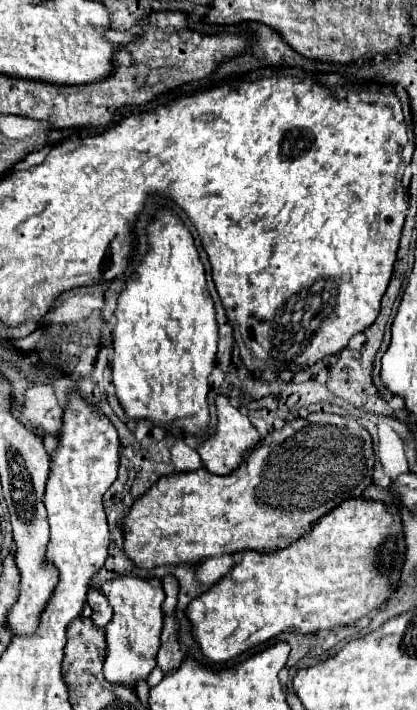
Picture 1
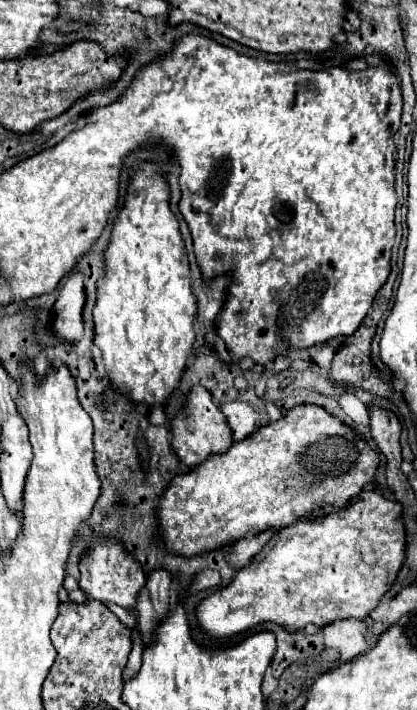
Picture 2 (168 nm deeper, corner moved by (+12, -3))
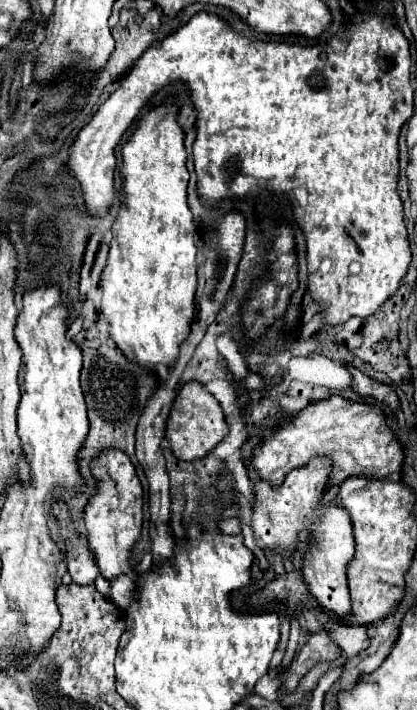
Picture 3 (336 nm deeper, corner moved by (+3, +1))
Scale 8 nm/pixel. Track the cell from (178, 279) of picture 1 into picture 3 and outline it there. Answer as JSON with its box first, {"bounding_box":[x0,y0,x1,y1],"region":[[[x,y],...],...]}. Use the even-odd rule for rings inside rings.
{"bounding_box":[101,99,197,371],"region":[[[171,99],[163,101],[137,121],[137,129],[121,147],[123,199],[119,215],[111,227],[113,239],[109,243],[107,267],[101,277],[101,311],[111,325],[113,341],[125,357],[129,357],[129,361],[135,361],[151,371],[157,369],[157,365],[171,369],[173,361],[177,361],[177,349],[189,335],[189,321],[193,321],[193,293],[197,287],[197,229],[187,207],[189,171],[185,167],[185,133],[177,123],[177,115],[179,103]]]}

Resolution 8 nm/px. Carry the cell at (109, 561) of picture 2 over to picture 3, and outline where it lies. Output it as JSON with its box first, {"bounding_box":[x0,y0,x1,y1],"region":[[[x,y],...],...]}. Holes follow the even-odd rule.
{"bounding_box":[83,449,143,579],"region":[[[105,449],[95,457],[91,463],[91,475],[95,479],[95,493],[89,497],[83,519],[87,527],[89,545],[95,551],[97,565],[101,569],[101,575],[105,579],[113,579],[117,575],[129,573],[135,575],[135,569],[129,563],[131,547],[139,539],[141,523],[143,523],[143,491],[139,477],[135,473],[135,467],[131,459],[121,449]]]}

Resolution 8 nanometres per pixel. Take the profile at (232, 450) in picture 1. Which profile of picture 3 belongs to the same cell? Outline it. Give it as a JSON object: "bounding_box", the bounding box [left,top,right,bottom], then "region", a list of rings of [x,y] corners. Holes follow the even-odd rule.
{"bounding_box":[165,381,229,461],"region":[[[189,381],[177,389],[177,397],[173,401],[171,413],[165,423],[165,439],[171,443],[177,459],[193,461],[193,459],[205,457],[227,435],[227,431],[229,427],[225,423],[225,415],[217,399],[201,383]]]}

